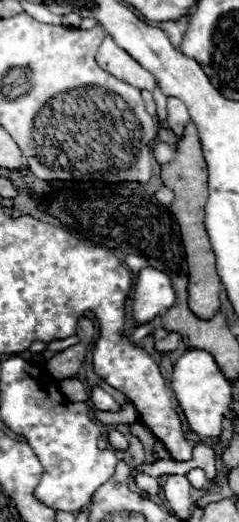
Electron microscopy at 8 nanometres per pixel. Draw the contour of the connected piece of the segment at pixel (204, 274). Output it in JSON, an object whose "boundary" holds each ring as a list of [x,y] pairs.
{"boundary":[[[187,124],[183,138],[179,138],[177,142],[175,160],[161,168],[161,180],[167,188],[175,192],[173,214],[181,228],[181,240],[187,250],[187,264],[189,264],[189,308],[197,318],[209,320],[219,310],[221,282],[215,270],[215,254],[211,250],[203,224],[203,206],[207,202],[207,166],[201,154],[201,144],[195,124]]]}

